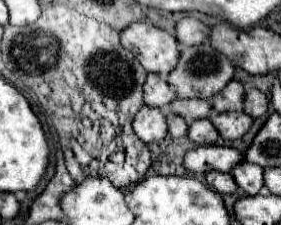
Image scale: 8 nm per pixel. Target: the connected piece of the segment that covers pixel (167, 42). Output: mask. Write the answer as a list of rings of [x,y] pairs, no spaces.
[[[132,23],[122,31],[124,45],[136,53],[136,59],[144,65],[146,71],[166,75],[172,73],[180,59],[180,43],[178,39],[158,29],[150,23]]]

